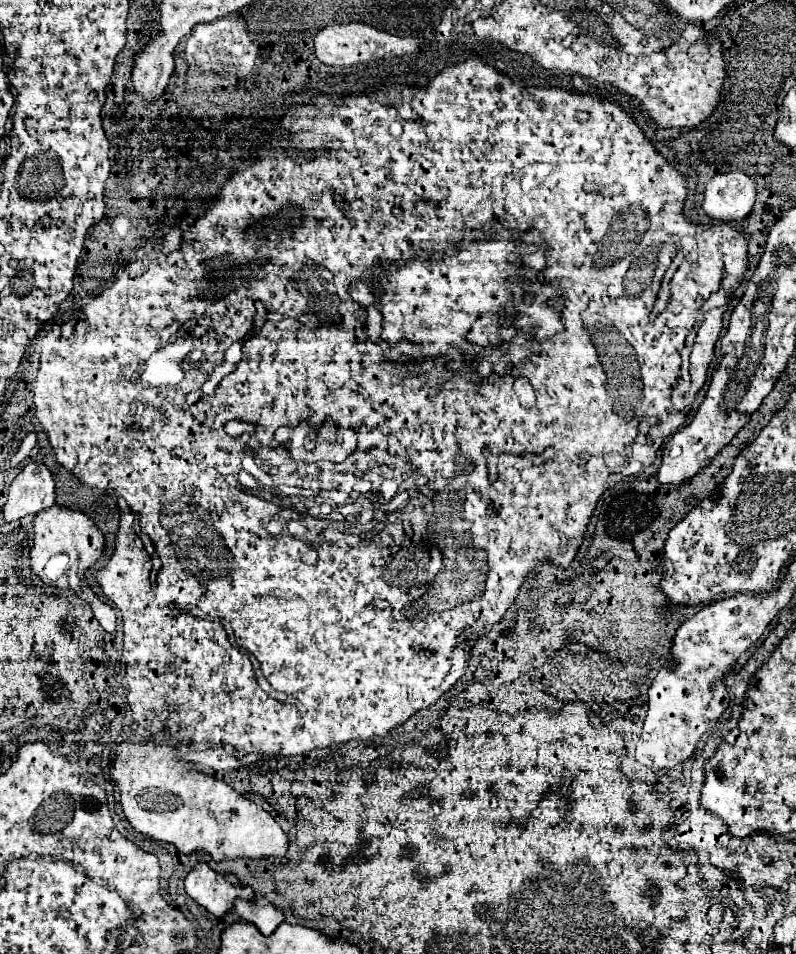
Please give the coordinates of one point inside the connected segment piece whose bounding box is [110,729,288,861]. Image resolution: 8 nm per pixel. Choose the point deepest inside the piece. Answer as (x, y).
(195, 811)

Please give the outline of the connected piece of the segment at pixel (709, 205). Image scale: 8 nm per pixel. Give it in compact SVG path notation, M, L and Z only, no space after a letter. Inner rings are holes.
M744 171L714 175L704 191L702 211L714 221L740 221L754 205L756 185Z

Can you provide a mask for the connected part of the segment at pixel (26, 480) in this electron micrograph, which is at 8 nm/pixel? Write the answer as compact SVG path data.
M30 461L12 481L8 501L4 505L4 519L36 515L54 505L54 479L48 467L40 461Z

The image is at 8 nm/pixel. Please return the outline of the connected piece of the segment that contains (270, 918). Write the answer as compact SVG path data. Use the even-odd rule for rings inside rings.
M258 897L256 901L236 899L234 913L238 913L244 921L256 925L262 935L270 935L284 921L284 913L264 897Z

